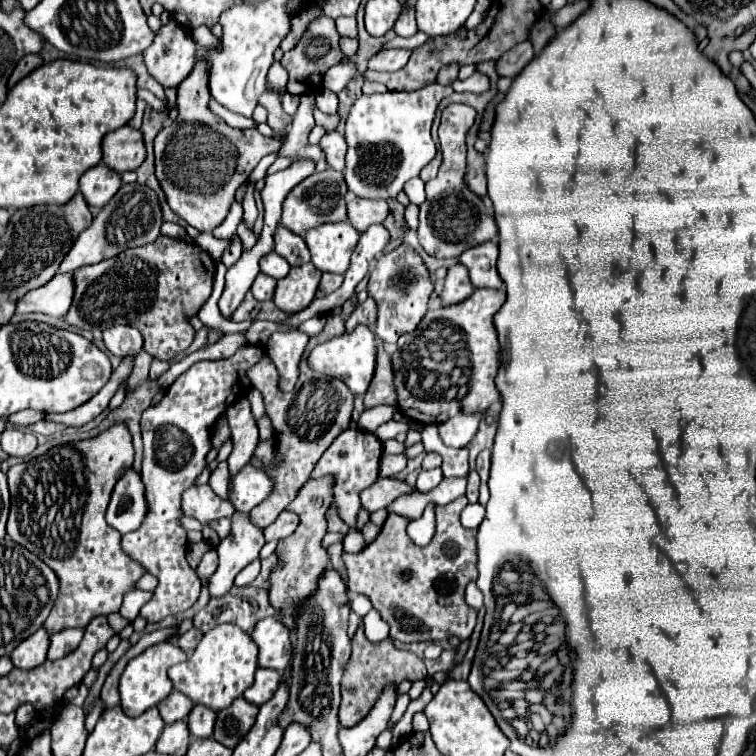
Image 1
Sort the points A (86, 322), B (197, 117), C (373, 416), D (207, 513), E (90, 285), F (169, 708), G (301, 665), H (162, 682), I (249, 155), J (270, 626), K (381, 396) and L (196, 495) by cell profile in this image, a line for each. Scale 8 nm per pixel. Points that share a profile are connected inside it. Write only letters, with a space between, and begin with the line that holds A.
A E
B I
C
D L
F
G
H
J
K

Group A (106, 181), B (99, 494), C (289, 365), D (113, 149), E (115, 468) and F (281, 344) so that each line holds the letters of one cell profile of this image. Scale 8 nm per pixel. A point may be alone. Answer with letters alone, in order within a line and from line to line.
A
B E
C F
D

